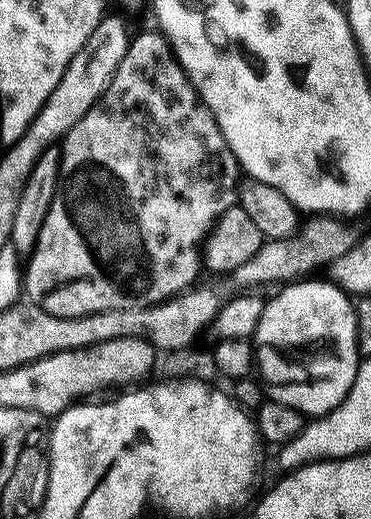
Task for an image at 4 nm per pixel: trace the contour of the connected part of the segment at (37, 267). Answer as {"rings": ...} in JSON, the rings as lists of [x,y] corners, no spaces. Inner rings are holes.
{"rings":[[[158,30],[143,31],[132,38],[127,45],[127,52],[117,65],[117,73],[111,78],[111,84],[105,93],[69,129],[69,133],[61,140],[59,157],[59,184],[55,190],[53,201],[49,205],[49,213],[45,217],[45,225],[41,225],[41,233],[37,237],[35,252],[30,255],[25,267],[25,291],[32,300],[38,302],[45,313],[53,313],[53,317],[85,317],[102,311],[113,309],[129,309],[130,307],[150,307],[162,303],[184,292],[201,271],[201,242],[204,240],[209,226],[229,208],[237,203],[237,182],[235,177],[241,168],[235,162],[235,156],[227,147],[225,137],[215,120],[215,114],[208,109],[195,91],[195,86],[183,72],[182,65],[175,60],[175,52],[171,49],[165,36]]]}

